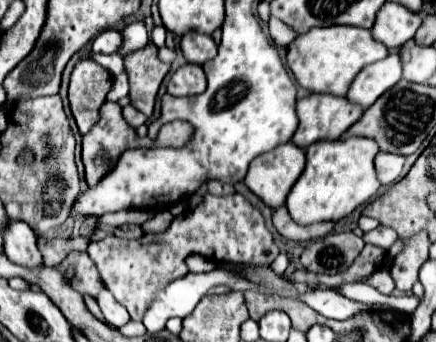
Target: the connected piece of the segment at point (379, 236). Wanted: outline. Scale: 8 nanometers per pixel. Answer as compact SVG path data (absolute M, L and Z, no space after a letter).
M380 226L380 228L364 234L364 242L366 242L366 244L374 244L374 246L386 250L386 252L392 248L392 244L394 244L396 240L398 240L398 234L394 234L394 230L390 230L390 228L386 228L386 226Z

